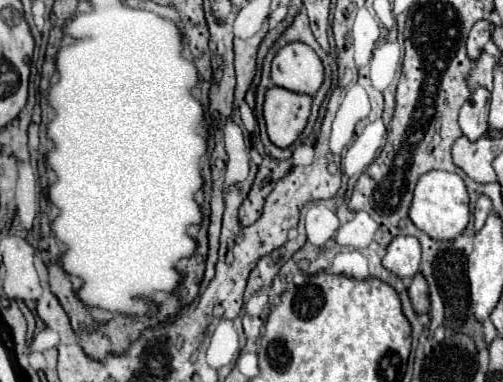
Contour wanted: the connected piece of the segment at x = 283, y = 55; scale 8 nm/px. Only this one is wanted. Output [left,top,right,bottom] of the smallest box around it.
[271,42,323,96]

